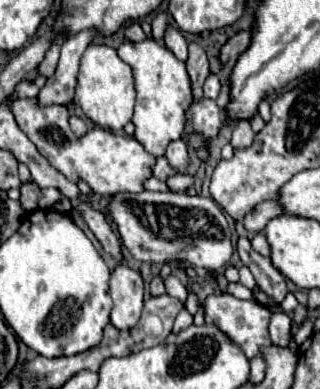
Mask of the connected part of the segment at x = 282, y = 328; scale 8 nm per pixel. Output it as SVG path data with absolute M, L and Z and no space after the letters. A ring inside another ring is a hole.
M273 310L271 316L271 326L269 326L269 334L273 344L285 348L289 342L289 332L291 332L291 318L289 314L285 314L283 310Z

